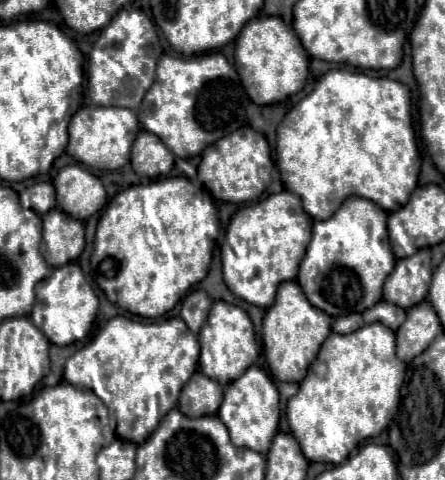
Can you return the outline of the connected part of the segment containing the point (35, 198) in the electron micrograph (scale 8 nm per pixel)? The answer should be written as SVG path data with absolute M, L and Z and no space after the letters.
M51 182L33 184L19 193L19 201L23 208L45 214L47 210L55 208L55 188Z

